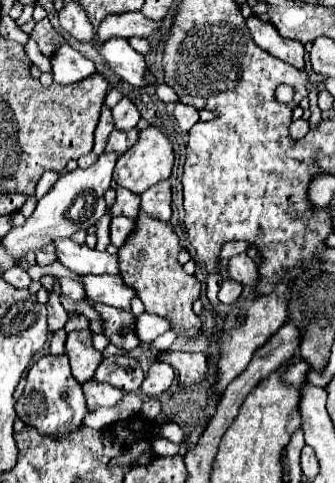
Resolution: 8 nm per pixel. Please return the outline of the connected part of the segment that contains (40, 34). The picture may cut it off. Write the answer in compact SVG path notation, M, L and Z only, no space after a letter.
M43 18L41 22L35 24L33 32L31 32L31 38L35 38L35 42L39 44L39 50L45 54L45 56L51 56L59 46L67 44L65 38L51 26L49 18Z

